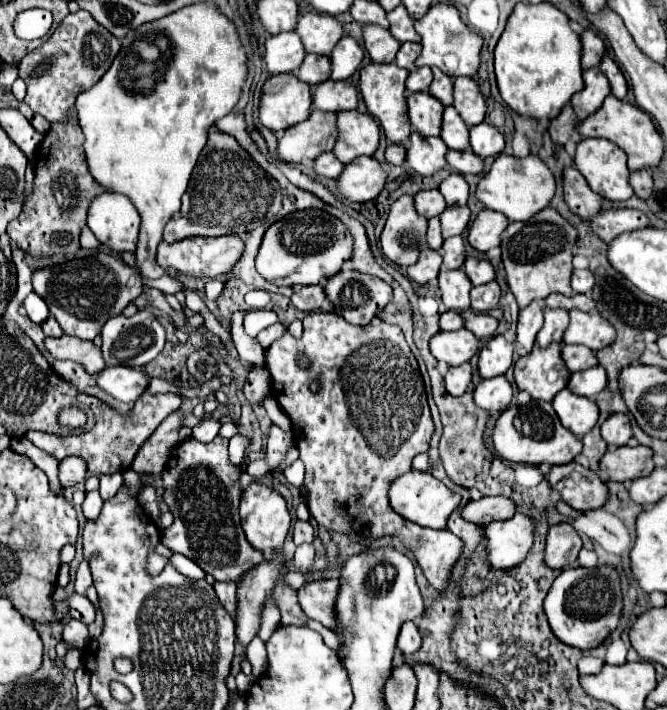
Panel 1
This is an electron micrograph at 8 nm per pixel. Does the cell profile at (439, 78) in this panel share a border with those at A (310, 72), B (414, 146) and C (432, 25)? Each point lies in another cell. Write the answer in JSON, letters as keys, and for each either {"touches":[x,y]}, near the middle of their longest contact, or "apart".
{"A":"apart","B":"apart","C":{"touches":[443,72]}}

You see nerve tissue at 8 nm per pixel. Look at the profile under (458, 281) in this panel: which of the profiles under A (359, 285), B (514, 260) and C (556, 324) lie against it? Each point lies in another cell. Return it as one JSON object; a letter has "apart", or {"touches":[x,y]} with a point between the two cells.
{"A":"apart","B":"apart","C":"apart"}

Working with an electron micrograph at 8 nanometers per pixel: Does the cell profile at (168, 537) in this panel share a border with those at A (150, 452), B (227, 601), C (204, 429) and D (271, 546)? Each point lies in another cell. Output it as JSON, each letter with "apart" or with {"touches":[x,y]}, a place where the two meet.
{"A":{"touches":[169,458]},"B":{"touches":[227,581]},"C":{"touches":[202,441]},"D":{"touches":[244,533]}}

